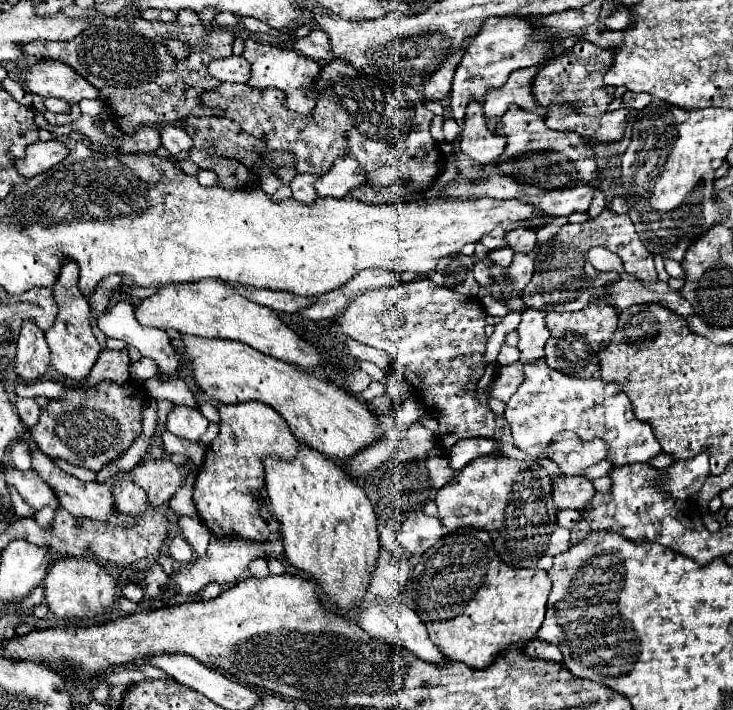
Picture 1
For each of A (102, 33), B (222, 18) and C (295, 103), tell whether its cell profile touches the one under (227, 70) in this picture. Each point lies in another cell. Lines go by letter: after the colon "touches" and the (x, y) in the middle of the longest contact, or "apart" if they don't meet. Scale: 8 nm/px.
A: touches (208, 66)
B: apart
C: touches (249, 66)

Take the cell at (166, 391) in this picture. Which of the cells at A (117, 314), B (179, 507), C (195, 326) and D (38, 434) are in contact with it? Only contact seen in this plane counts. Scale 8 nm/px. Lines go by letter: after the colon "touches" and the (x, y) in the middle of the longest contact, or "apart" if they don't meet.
A: touches (166, 376)
B: apart
C: apart
D: touches (144, 389)

